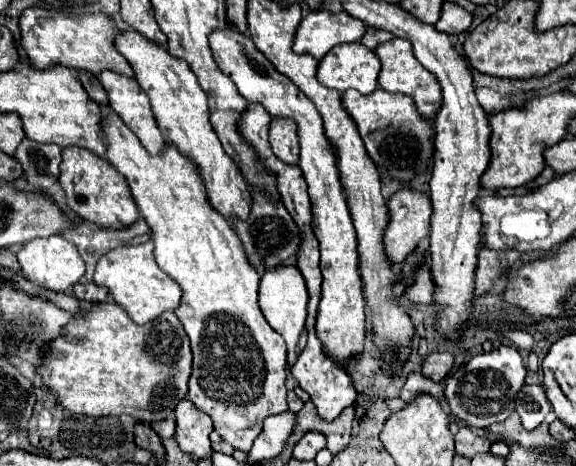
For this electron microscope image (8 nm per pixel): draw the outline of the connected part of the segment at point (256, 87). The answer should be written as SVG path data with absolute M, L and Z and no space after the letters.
M223 28L215 30L209 36L213 58L221 72L229 76L241 96L247 102L263 104L263 108L275 118L291 118L297 124L297 134L301 142L301 160L299 168L309 184L311 212L313 212L313 230L321 248L321 272L323 272L323 296L317 312L317 338L323 344L325 354L347 370L347 362L361 358L365 342L365 300L361 292L359 276L359 254L357 254L357 234L353 220L347 208L343 186L339 182L337 158L329 146L329 140L323 132L323 120L313 106L313 102L283 74L273 70L273 64L257 50L251 38L243 36L237 30Z

